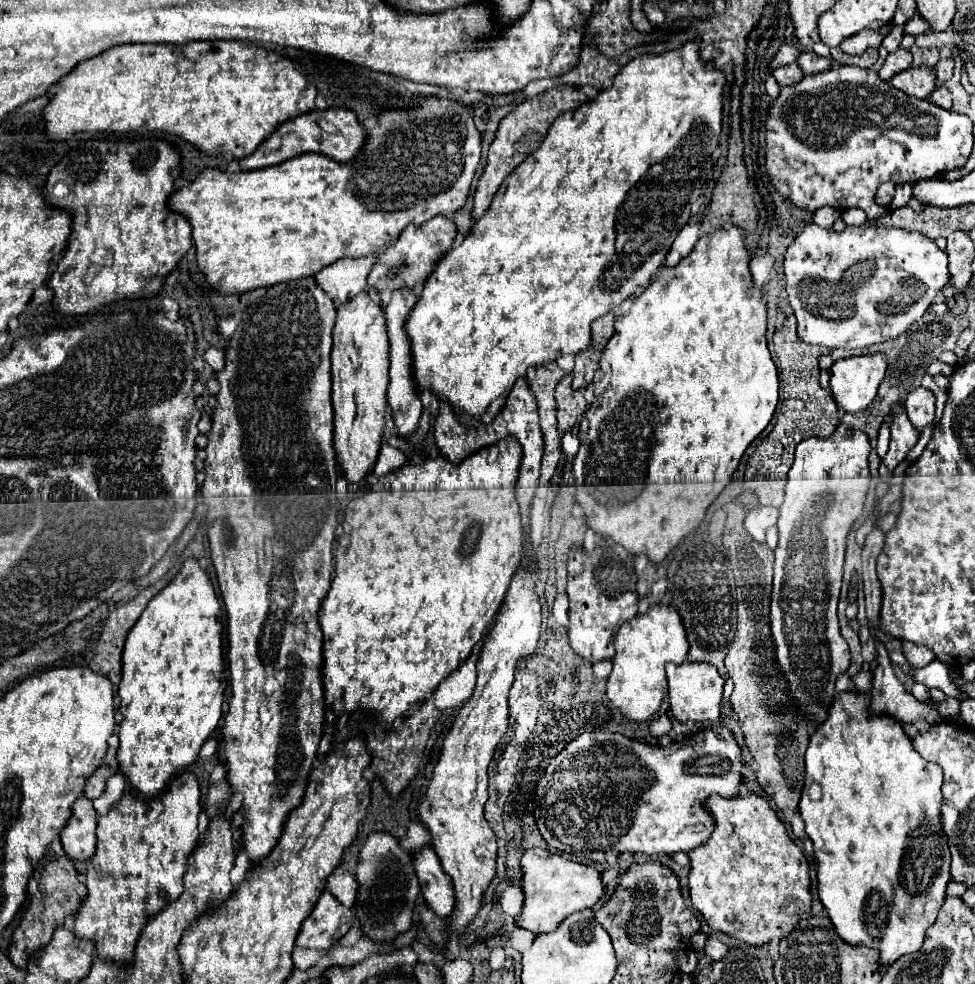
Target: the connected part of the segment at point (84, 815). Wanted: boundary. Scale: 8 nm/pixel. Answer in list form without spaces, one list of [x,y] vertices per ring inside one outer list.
[[[78,797],[72,807],[72,817],[62,829],[60,839],[70,859],[88,861],[96,851],[96,809],[88,797]]]

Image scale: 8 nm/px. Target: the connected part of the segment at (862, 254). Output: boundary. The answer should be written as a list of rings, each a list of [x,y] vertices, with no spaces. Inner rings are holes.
[[[808,223],[786,251],[784,273],[788,303],[798,321],[798,337],[810,345],[824,345],[830,349],[864,349],[874,343],[896,339],[926,313],[936,293],[950,283],[948,255],[936,247],[934,239],[916,231],[884,225],[846,227],[838,233]]]

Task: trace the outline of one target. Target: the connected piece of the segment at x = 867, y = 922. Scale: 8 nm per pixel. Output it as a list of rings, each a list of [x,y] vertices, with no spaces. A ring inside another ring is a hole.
[[[844,691],[838,695],[838,699],[832,703],[828,717],[824,723],[820,723],[816,727],[816,731],[810,735],[810,743],[808,743],[808,751],[806,751],[806,783],[802,789],[802,799],[800,799],[800,815],[806,823],[806,835],[812,839],[814,843],[814,857],[818,863],[818,895],[822,905],[828,911],[830,921],[834,923],[838,935],[848,941],[850,945],[868,945],[872,949],[880,951],[880,963],[882,967],[894,963],[900,955],[906,953],[914,953],[922,947],[924,941],[924,933],[930,925],[934,925],[938,911],[944,903],[946,897],[946,885],[952,879],[950,877],[950,847],[946,841],[946,835],[942,831],[942,769],[940,765],[934,765],[926,759],[920,757],[918,751],[914,751],[912,745],[912,737],[904,731],[904,723],[900,723],[898,719],[886,715],[886,713],[878,713],[872,715],[868,713],[868,703],[870,703],[870,691]],[[816,783],[822,789],[822,797],[820,801],[810,801],[808,797],[808,789],[810,785]]]

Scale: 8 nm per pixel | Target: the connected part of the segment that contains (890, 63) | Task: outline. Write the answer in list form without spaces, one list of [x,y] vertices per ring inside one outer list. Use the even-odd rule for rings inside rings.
[[[898,47],[896,51],[888,53],[888,57],[886,57],[886,61],[884,61],[884,65],[882,65],[882,69],[880,69],[878,75],[880,75],[884,81],[888,81],[888,79],[894,77],[896,73],[908,69],[910,63],[912,63],[912,55],[910,55],[910,51]]]

